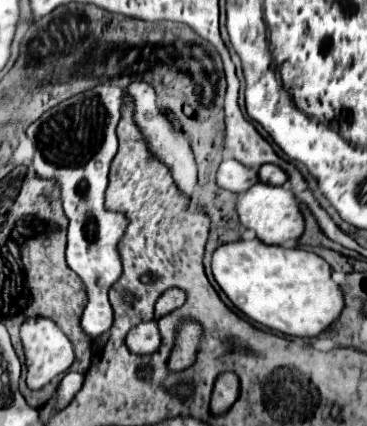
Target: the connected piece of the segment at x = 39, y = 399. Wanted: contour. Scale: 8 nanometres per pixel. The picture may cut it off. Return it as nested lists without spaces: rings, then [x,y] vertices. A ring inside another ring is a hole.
[[[56,377],[54,381],[50,381],[48,383],[48,387],[44,387],[44,389],[38,389],[38,391],[30,391],[30,389],[24,389],[24,385],[22,385],[22,389],[20,389],[20,393],[24,395],[24,399],[32,405],[32,407],[42,407],[48,399],[50,399],[50,395],[52,395],[52,391],[56,389],[56,385],[58,385],[58,379],[60,377]]]

